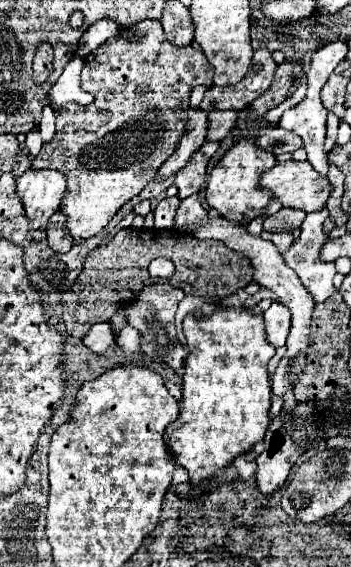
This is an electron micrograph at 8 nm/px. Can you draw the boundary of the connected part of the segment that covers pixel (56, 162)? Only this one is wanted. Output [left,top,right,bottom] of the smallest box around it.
[32,20,212,240]

